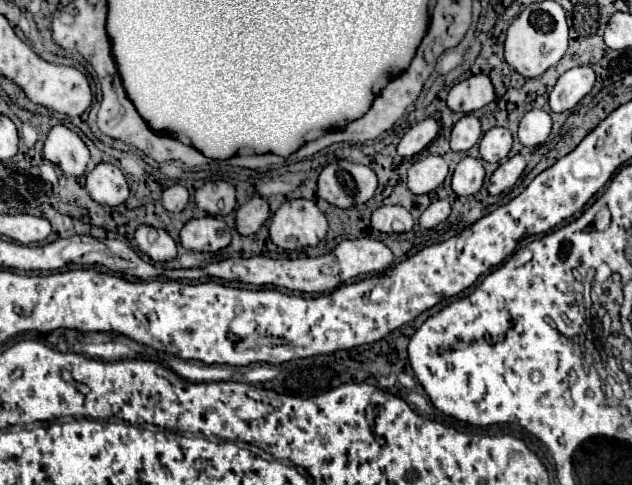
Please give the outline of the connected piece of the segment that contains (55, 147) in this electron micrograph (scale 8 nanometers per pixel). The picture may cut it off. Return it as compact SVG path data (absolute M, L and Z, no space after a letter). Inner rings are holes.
M65 126L51 128L43 146L43 154L67 176L83 176L89 162L89 150L85 142Z

